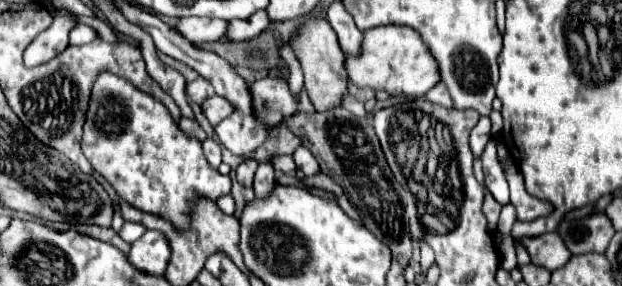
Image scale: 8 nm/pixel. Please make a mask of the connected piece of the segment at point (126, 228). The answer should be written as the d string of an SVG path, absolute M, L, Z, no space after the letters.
M126 222L118 234L120 234L126 242L132 244L132 242L136 242L144 232L146 232L146 226L142 226L142 224L138 224L138 222Z

